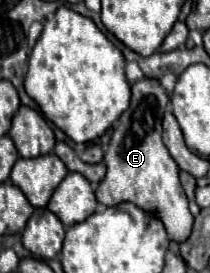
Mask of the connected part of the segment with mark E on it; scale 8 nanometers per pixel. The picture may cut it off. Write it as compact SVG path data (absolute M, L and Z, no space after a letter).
M141 78L133 82L131 90L133 98L129 112L121 114L119 126L111 134L111 142L105 152L107 174L99 182L95 196L105 206L115 206L117 202L129 200L143 210L159 212L169 238L175 242L183 242L193 228L193 214L189 212L189 202L179 182L179 166L161 140L161 120L169 102L169 94L161 86L161 82L153 78Z

